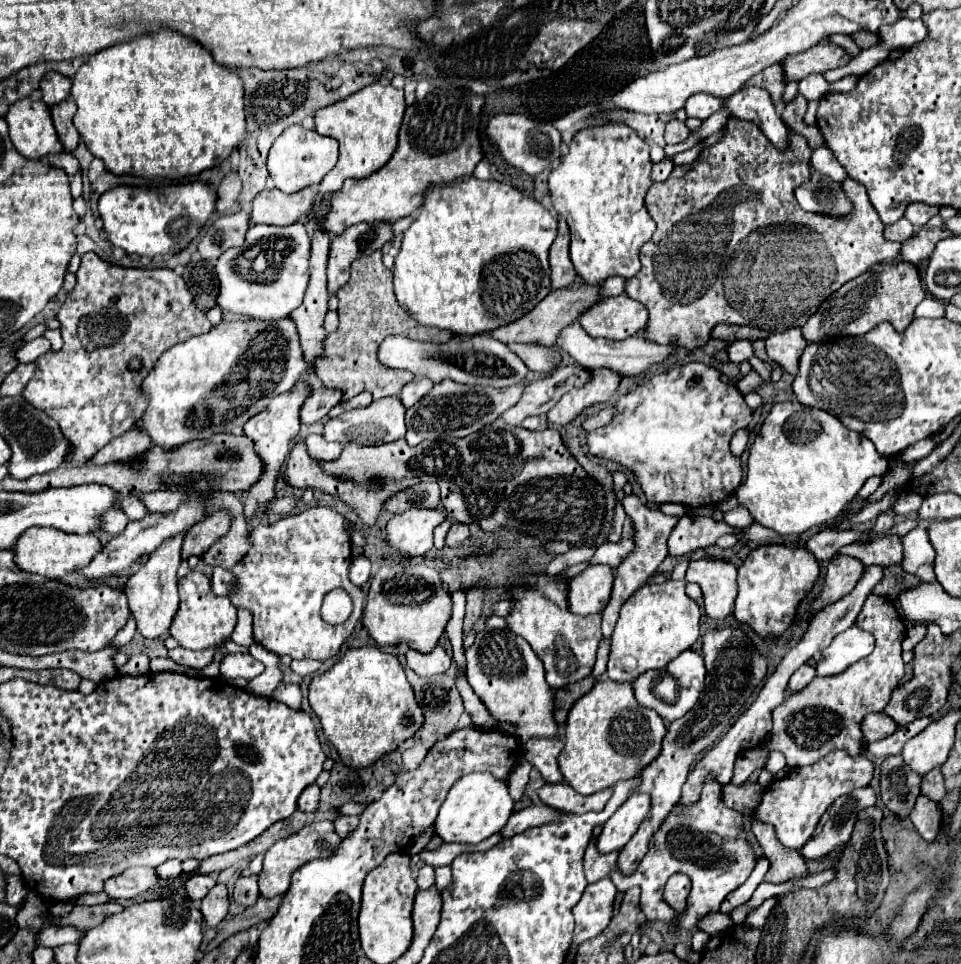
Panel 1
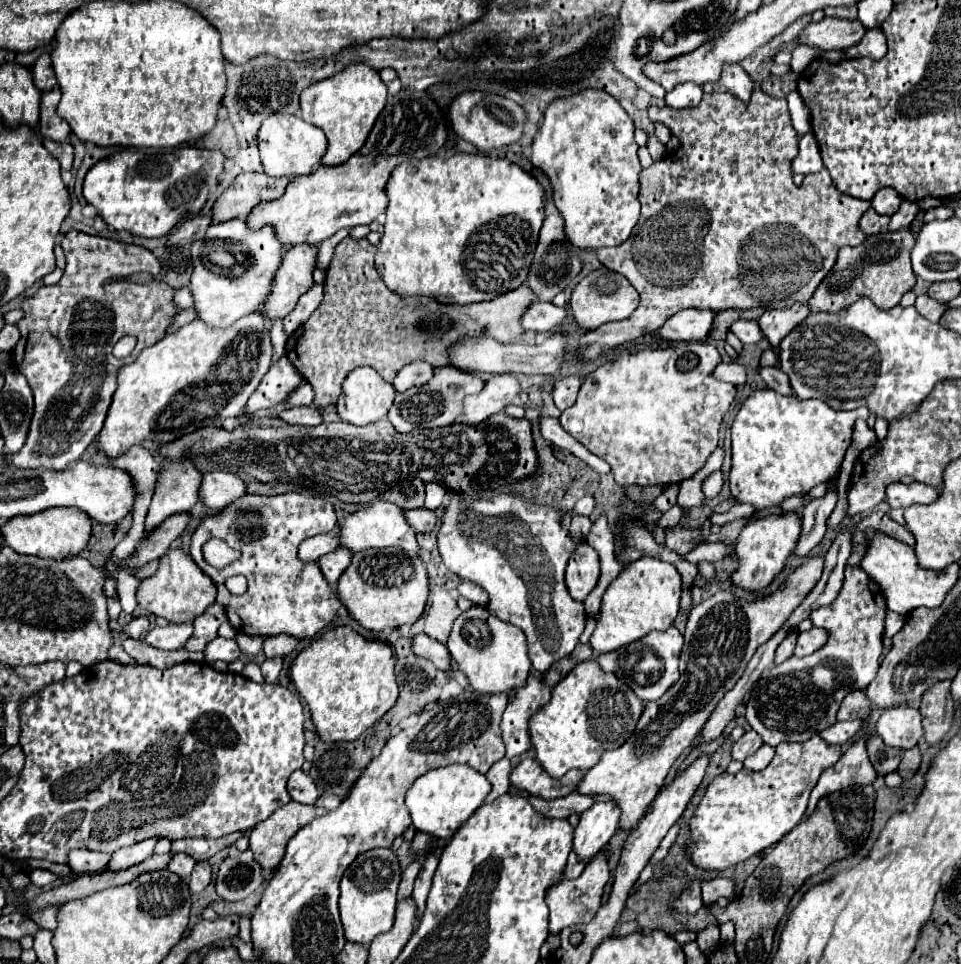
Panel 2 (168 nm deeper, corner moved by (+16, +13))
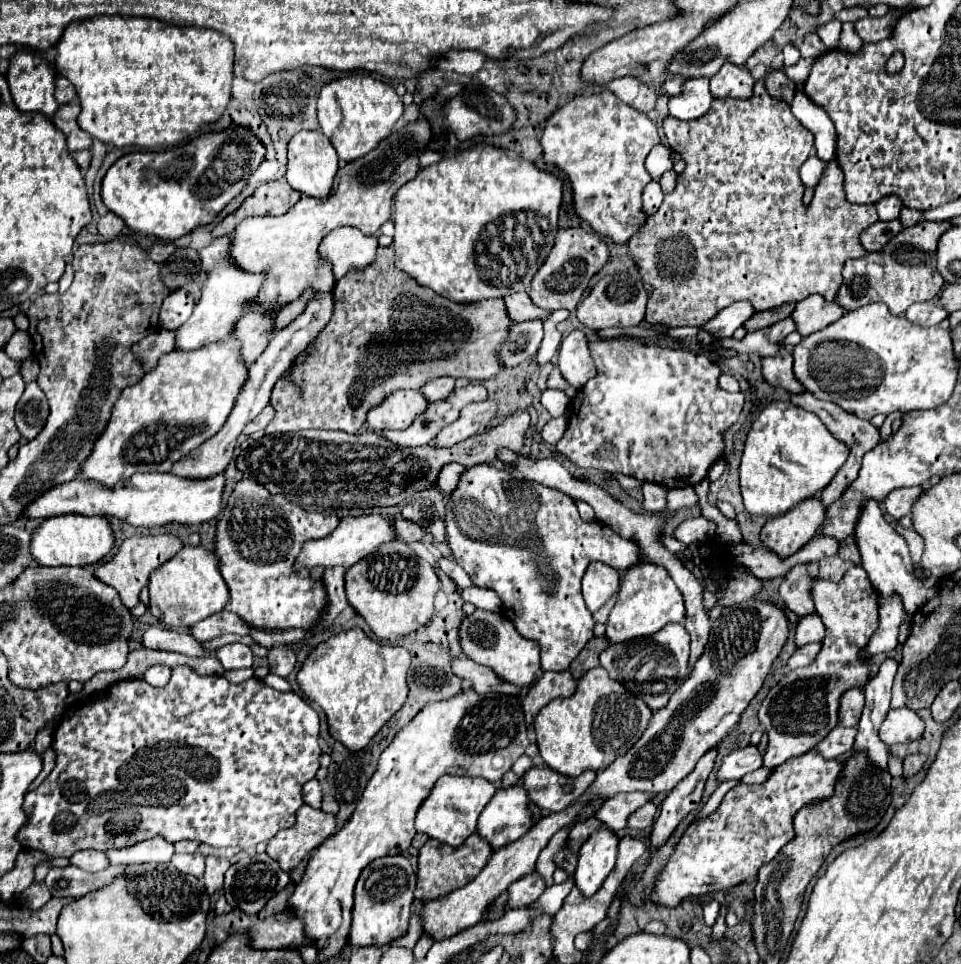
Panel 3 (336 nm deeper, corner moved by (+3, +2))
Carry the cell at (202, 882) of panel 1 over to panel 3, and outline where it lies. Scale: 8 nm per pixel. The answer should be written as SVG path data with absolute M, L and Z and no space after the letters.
M195 852L195 854L175 854L173 856L173 866L183 874L191 874L191 876L201 878L205 858L199 852Z

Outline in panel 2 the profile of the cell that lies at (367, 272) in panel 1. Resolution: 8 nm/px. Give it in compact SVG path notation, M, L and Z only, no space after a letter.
M342 239L336 249L330 267L326 269L326 279L324 279L324 299L318 305L316 313L308 317L306 323L302 323L288 341L288 353L286 357L292 361L296 371L312 385L314 389L314 401L308 407L292 407L292 409L282 409L278 413L278 419L284 419L290 425L310 425L316 427L322 423L322 415L318 409L336 405L336 399L340 397L340 385L348 377L350 371L356 367L372 367L376 369L386 381L392 381L396 373L412 363L412 361L428 361L434 367L442 367L448 363L448 347L452 343L458 343L464 335L478 335L480 331L484 335L492 335L492 339L500 339L500 343L510 343L522 335L520 327L520 317L526 311L528 303L536 301L536 295L530 291L530 287L524 283L516 291L508 291L504 295L498 295L496 299L488 303L472 303L468 307L452 305L448 307L446 303L436 303L436 299L428 297L412 297L404 299L402 295L396 295L394 291L388 291L384 287L384 281L380 279L376 267L374 267L374 255L376 247L368 243L368 239Z

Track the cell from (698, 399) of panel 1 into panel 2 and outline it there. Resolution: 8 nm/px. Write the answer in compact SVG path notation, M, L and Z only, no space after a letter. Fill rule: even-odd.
M678 343L668 349L646 349L638 353L622 351L618 359L598 367L582 381L576 403L562 411L560 423L590 453L610 463L618 485L676 485L702 469L708 455L718 447L722 417L736 395L734 385L722 383L712 375L720 361L718 349L710 343ZM684 353L698 357L694 369L686 371L678 367L678 359Z

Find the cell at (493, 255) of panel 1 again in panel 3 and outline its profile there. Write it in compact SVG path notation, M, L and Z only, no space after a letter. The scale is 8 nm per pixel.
M487 144L473 146L467 152L423 168L397 190L393 198L395 266L417 280L417 284L453 302L471 304L529 290L533 276L553 248L559 206L561 180L557 176L539 170L521 156L509 156L505 150Z

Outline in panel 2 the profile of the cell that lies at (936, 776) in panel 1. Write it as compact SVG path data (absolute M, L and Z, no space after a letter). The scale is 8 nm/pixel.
M912 747L902 753L900 765L898 765L898 775L902 779L912 779L912 775L918 771L918 765L920 765L920 749Z

